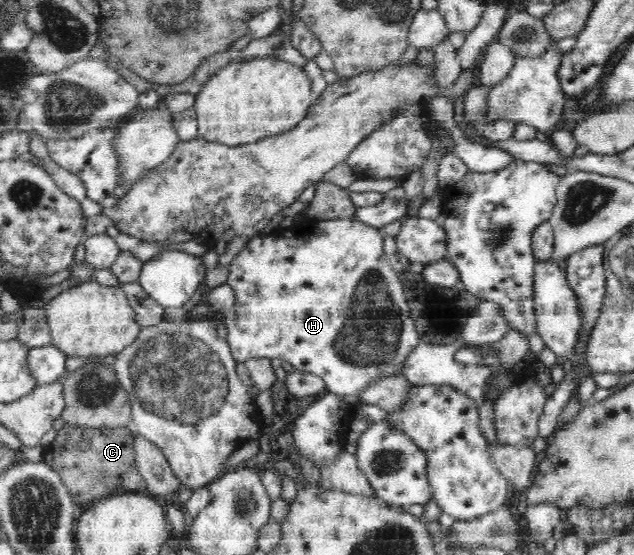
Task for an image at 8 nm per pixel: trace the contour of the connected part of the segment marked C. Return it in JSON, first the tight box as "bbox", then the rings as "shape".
{"bbox":[42,424,147,508],"shape":[[[65,424],[51,442],[51,452],[45,454],[42,460],[59,474],[68,488],[76,505],[85,508],[107,497],[116,497],[125,493],[147,493],[146,480],[139,473],[135,459],[135,432],[127,427],[89,428]]]}

